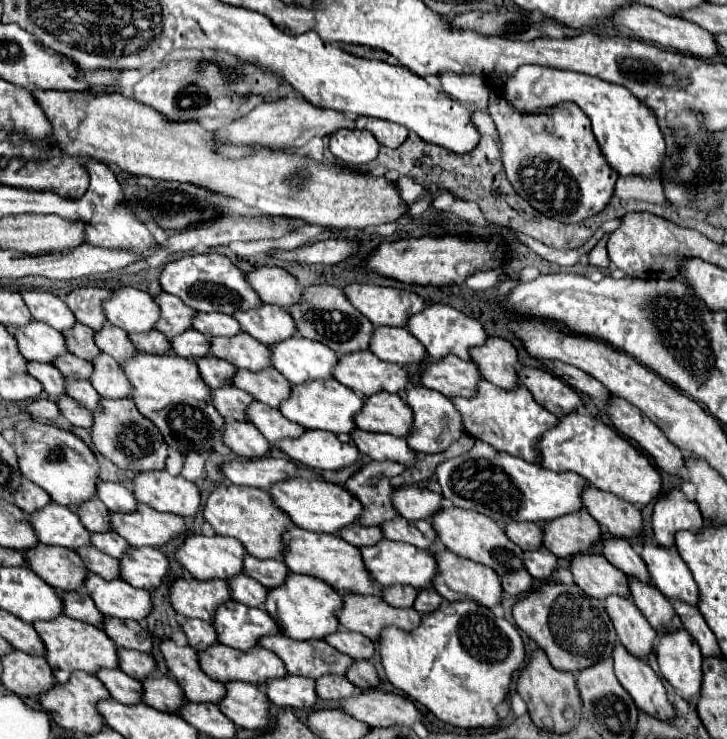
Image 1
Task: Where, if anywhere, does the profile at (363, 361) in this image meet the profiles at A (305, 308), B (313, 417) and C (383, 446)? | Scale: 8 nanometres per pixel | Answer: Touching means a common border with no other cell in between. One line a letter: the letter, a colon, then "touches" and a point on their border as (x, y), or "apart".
A: touches (353, 352)
B: touches (349, 387)
C: apart

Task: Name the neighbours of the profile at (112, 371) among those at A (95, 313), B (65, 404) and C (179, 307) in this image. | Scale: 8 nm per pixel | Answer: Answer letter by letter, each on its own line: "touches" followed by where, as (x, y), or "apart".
A: apart
B: apart
C: apart

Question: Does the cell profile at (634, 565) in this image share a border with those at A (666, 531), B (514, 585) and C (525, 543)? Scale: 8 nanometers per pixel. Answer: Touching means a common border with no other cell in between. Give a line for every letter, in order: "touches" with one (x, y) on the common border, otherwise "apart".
A: apart
B: apart
C: apart

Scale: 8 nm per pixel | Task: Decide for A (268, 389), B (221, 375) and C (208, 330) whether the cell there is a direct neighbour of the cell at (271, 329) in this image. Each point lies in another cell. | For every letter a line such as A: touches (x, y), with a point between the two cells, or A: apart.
A: apart
B: apart
C: touches (237, 322)

